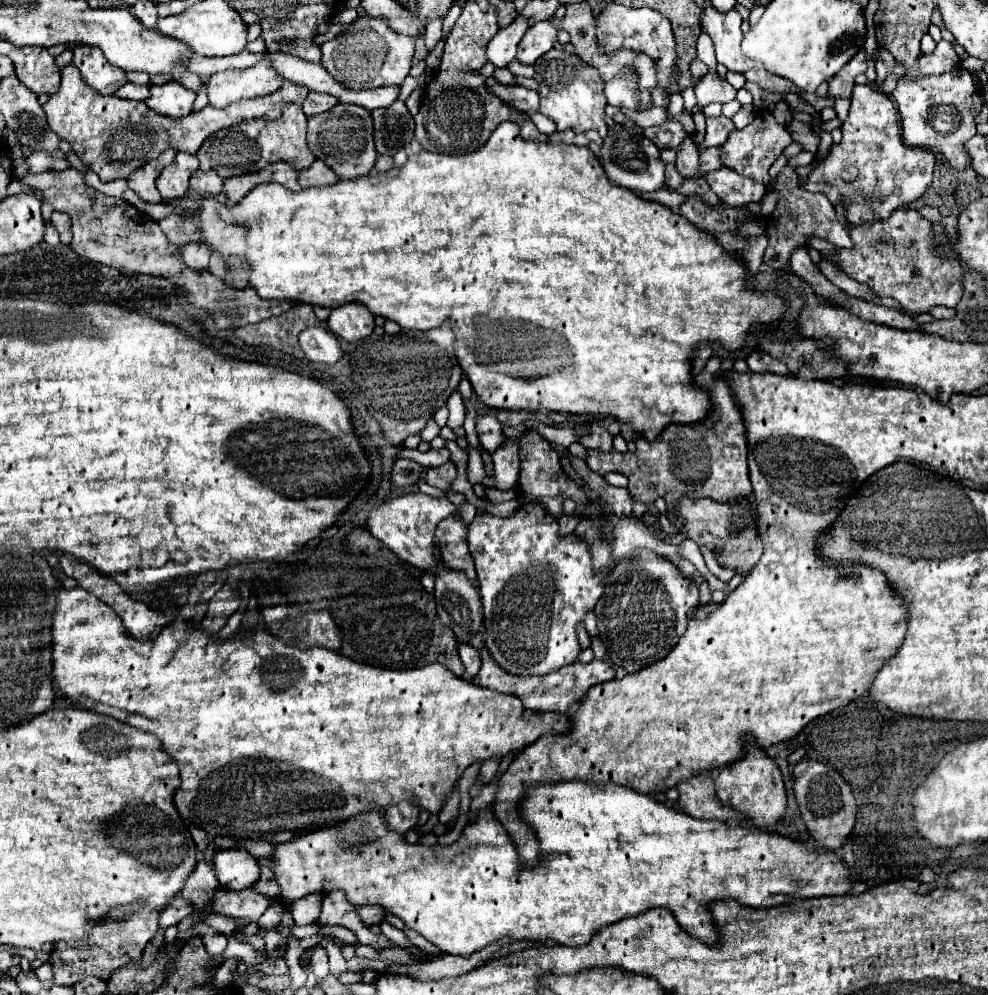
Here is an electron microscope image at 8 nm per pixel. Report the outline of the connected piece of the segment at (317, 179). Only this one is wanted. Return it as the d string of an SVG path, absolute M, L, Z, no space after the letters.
M316 160L310 168L300 170L300 176L298 176L298 182L302 188L330 186L330 184L336 184L338 180L340 180L340 176L332 168L328 168L322 160Z

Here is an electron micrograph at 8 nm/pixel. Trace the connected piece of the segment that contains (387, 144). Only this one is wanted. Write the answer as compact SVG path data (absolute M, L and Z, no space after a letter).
M394 100L388 108L374 110L372 118L378 154L394 156L396 150L404 148L404 144L414 138L414 118L408 114L402 100Z

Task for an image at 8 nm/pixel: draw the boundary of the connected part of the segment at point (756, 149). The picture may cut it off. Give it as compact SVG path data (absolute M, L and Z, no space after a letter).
M760 110L754 120L742 128L742 130L736 130L728 136L726 144L720 146L722 150L722 160L724 160L724 166L732 168L734 172L750 178L750 180L756 180L756 182L762 182L762 184L768 184L770 176L768 176L768 168L772 166L774 160L780 158L782 150L792 144L792 136L788 132L786 126L778 124L776 118L768 112L768 110Z

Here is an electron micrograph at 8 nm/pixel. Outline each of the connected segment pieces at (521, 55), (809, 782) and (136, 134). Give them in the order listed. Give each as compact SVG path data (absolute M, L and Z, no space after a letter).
M552 20L536 22L524 34L524 38L518 46L518 56L516 58L522 64L534 64L542 54L546 54L548 50L554 48L556 36L558 36L558 28L554 26Z
M800 760L794 766L794 794L812 838L822 848L838 852L844 846L844 842L852 836L856 822L856 802L848 782L836 770L828 768L824 762Z
M68 64L62 68L60 90L48 98L48 102L44 104L44 112L48 118L48 126L62 140L72 144L74 154L90 170L94 170L102 182L110 182L116 178L128 178L136 168L150 162L168 148L196 154L200 144L220 128L230 128L254 118L276 120L282 114L284 104L302 104L306 96L308 88L284 80L282 88L268 96L260 96L254 100L238 100L226 108L206 106L186 118L168 118L150 112L144 102L126 102L120 100L116 94L100 96L100 92L88 88L88 84L82 82L78 68L74 64Z

